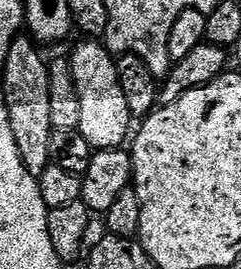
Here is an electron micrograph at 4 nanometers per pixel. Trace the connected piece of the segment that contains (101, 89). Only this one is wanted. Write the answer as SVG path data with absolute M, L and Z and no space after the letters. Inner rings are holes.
M81 42L85 43L79 44L74 49L73 55L68 56L69 68L79 97L77 131L86 139L87 145L92 147L94 152L124 148L130 138L135 116L127 109L127 97L123 97L123 85L119 85L117 59L104 42ZM129 126L131 126L130 131Z

